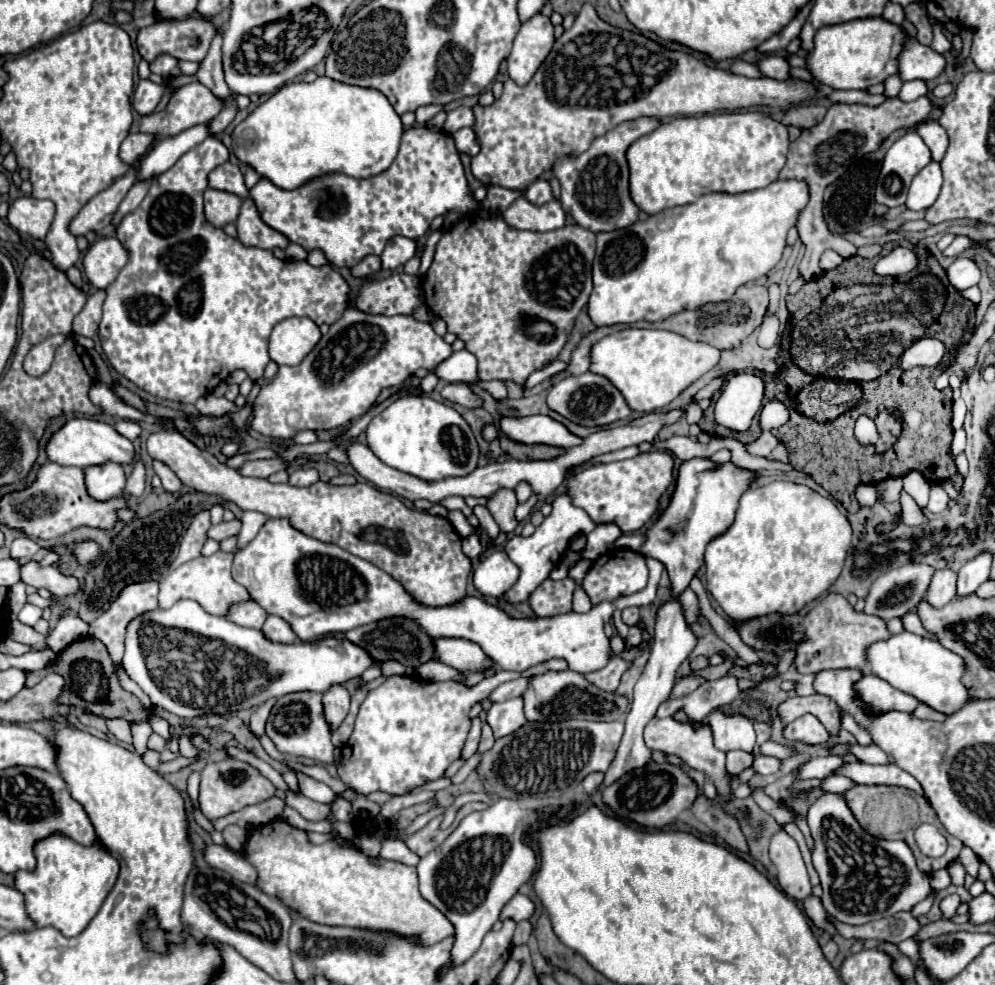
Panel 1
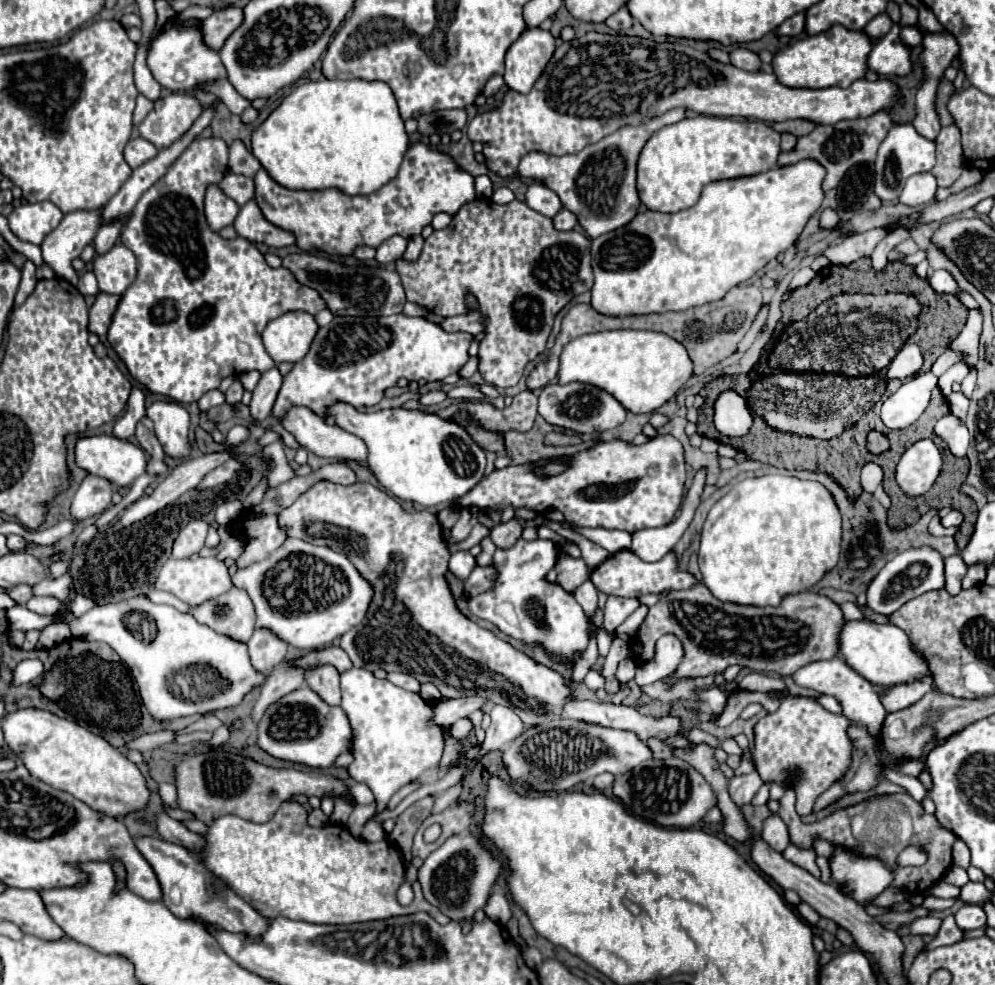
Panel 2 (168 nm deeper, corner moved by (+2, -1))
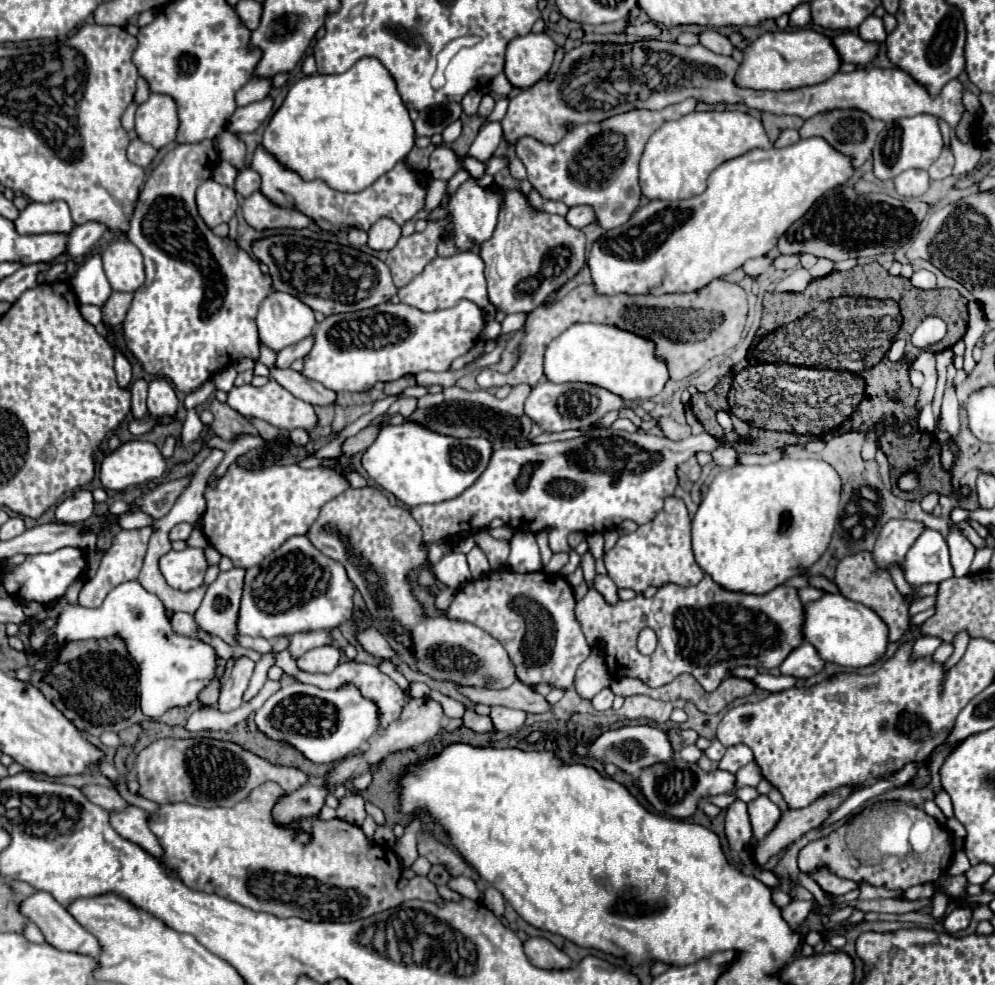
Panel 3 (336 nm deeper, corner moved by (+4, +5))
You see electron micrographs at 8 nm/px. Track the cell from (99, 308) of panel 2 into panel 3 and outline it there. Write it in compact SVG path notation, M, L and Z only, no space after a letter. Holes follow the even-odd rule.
M112 292L112 296L108 298L108 302L102 308L102 316L104 322L110 326L120 326L124 322L124 316L132 304L132 294L128 292Z

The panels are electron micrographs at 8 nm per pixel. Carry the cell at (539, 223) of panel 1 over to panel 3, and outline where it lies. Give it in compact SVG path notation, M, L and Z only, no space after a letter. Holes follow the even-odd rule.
M574 206L568 210L566 220L574 228L584 228L584 226L596 222L596 214L594 214L594 208L590 208L590 206Z

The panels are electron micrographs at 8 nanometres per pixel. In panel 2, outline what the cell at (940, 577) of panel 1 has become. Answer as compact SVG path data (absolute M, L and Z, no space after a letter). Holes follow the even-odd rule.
M954 556L954 558L946 558L944 560L944 578L946 578L946 586L944 590L952 596L956 596L962 588L960 588L960 582L966 574L966 566L962 562L960 556Z

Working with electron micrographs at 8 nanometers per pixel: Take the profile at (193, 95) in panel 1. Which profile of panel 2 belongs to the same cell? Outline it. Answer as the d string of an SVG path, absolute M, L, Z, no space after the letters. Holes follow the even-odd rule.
M174 92L166 98L158 98L152 112L138 126L140 136L154 142L154 146L168 148L178 140L202 114L202 104L196 96Z

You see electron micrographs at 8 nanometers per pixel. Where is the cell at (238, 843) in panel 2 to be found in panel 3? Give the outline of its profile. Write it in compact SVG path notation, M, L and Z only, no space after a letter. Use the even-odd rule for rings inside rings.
M264 782L232 808L202 808L192 806L188 802L162 804L158 812L148 814L146 818L148 828L164 850L160 864L166 870L174 872L184 884L188 884L188 888L212 892L232 902L238 902L254 912L268 912L278 918L296 916L310 922L356 922L394 908L404 900L418 898L442 902L436 892L436 886L426 876L418 876L410 880L404 890L398 890L396 882L400 864L396 854L376 844L370 846L364 832L346 820L316 818L312 820L312 844L308 844L308 848L292 844L292 832L276 828L276 824L272 824L272 816L268 816L268 808L272 808L272 800L276 800L280 792L282 788L278 784Z

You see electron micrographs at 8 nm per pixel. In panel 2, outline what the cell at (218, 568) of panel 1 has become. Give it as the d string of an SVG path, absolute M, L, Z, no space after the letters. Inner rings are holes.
M194 558L194 560L168 560L166 566L162 566L162 574L158 574L156 584L158 590L166 590L186 602L190 608L204 604L210 598L216 598L232 588L232 578L228 574L228 566L218 558Z

